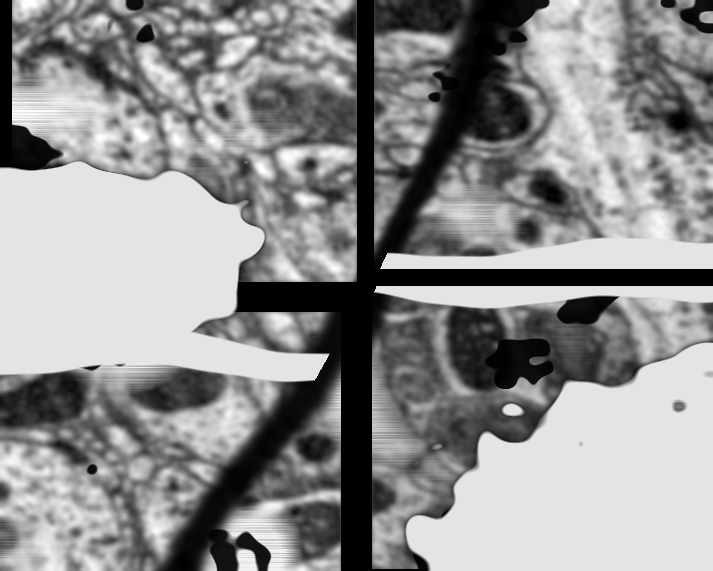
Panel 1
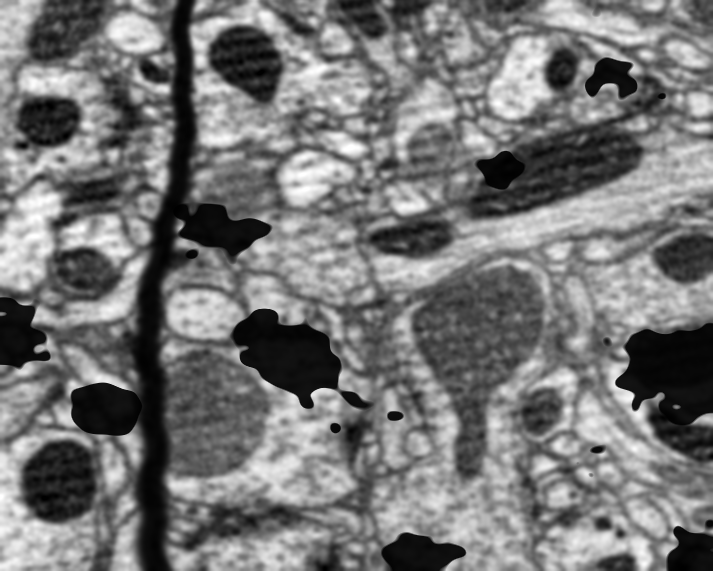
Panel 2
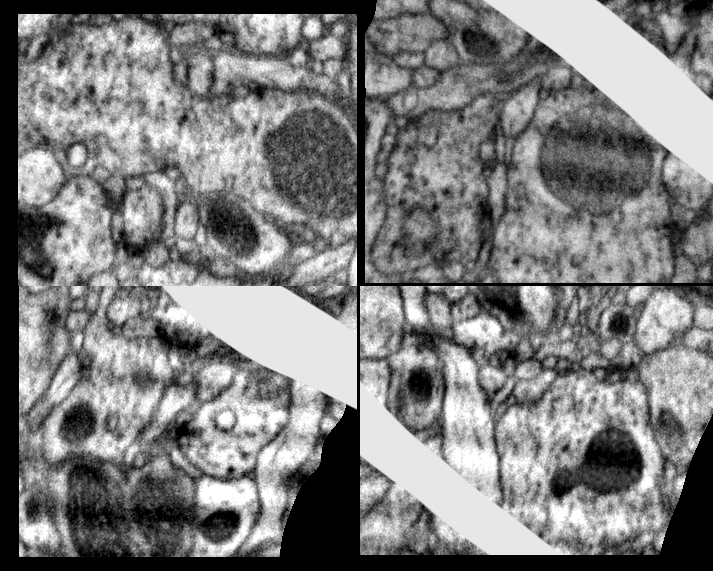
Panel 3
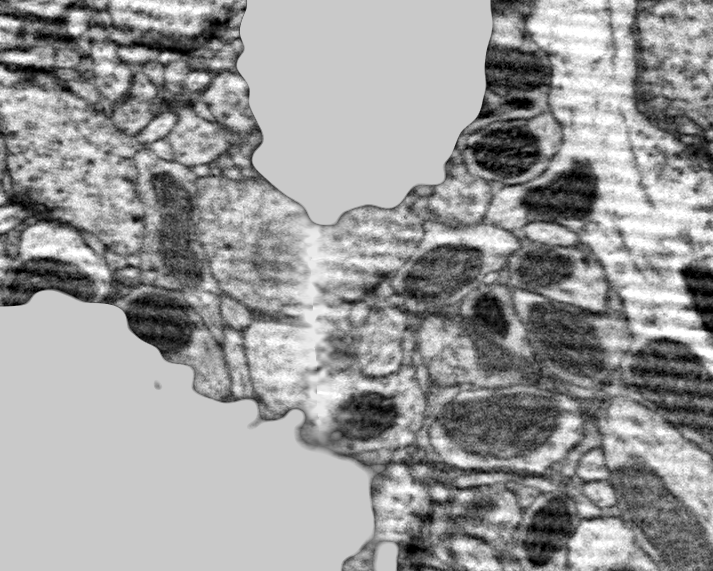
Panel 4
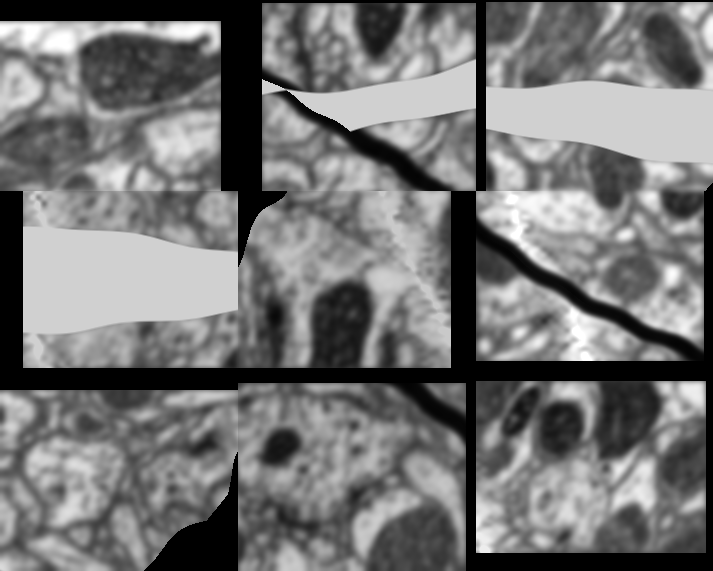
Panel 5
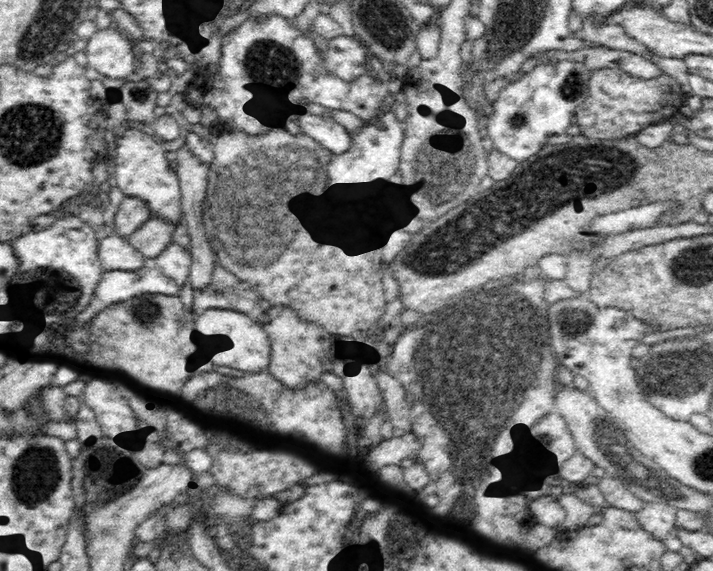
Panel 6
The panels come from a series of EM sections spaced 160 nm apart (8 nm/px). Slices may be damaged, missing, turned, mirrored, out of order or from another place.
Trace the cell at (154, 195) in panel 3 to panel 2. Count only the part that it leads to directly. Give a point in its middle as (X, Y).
(562, 496)

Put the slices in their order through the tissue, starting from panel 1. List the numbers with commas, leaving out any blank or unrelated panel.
1, 4, 5, 6, 2, 3

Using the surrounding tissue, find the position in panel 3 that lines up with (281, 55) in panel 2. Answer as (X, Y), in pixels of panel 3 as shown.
(605, 506)

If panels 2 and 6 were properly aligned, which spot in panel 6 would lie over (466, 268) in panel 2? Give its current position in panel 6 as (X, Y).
(467, 286)

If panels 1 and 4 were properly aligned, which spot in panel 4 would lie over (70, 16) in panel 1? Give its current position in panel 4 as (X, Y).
(47, 55)

